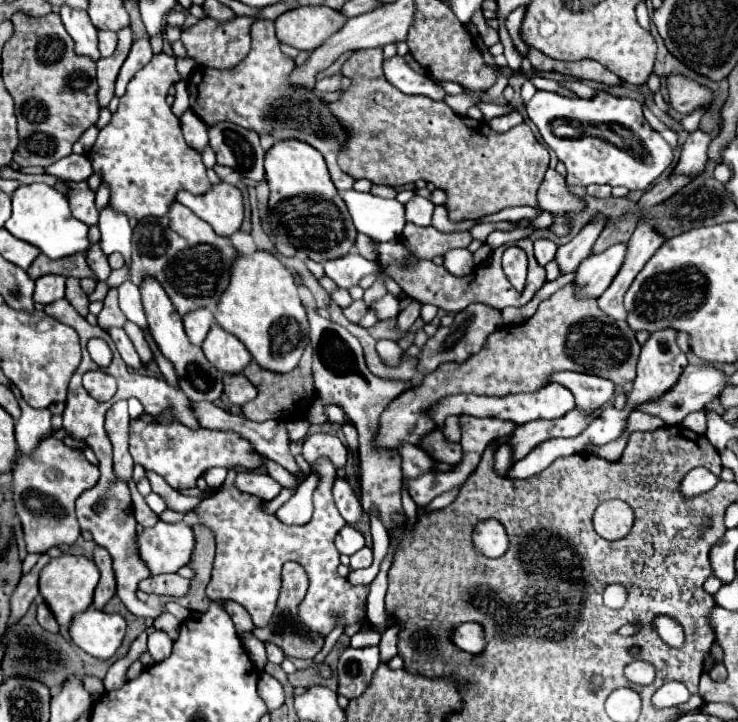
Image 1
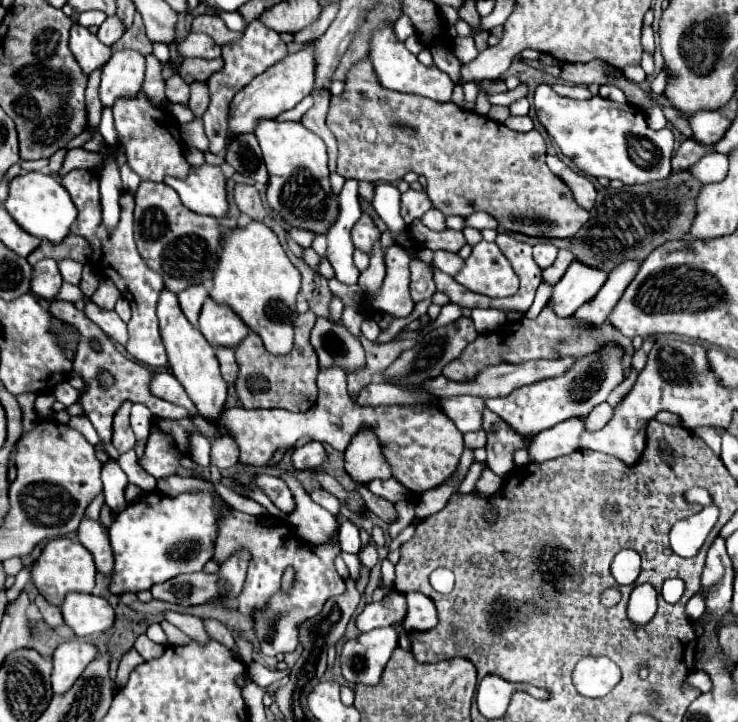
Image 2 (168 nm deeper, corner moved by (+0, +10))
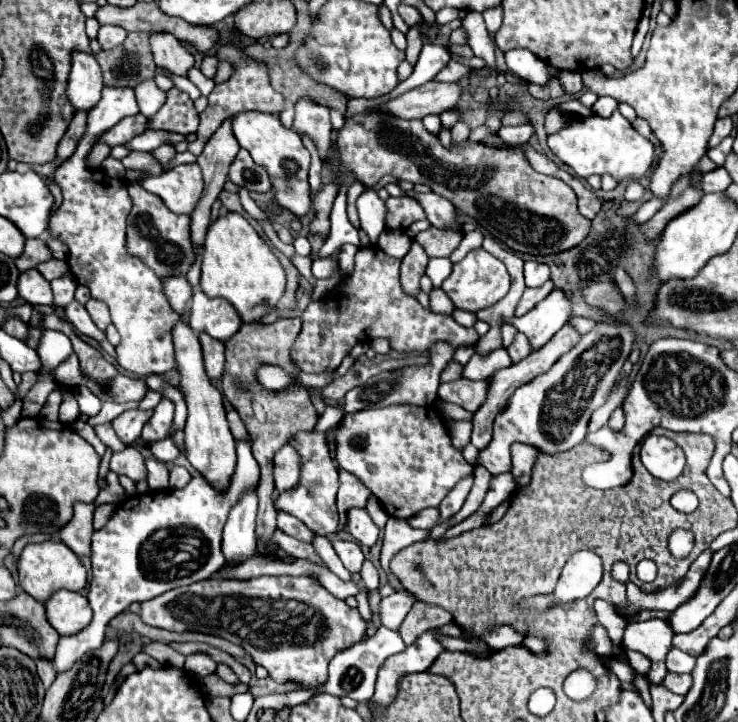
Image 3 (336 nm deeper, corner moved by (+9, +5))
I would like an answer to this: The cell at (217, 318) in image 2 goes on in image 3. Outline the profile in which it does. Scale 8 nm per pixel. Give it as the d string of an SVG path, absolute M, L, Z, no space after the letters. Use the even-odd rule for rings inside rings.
M196 287L192 303L190 303L188 325L196 333L208 333L210 337L218 341L228 341L240 329L242 321L228 301L208 299Z

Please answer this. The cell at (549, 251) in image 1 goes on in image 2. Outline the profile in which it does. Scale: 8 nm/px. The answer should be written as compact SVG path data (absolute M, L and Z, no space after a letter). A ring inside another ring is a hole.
M535 244L533 246L533 256L535 256L535 262L541 270L549 268L553 264L553 260L557 258L557 248L553 244Z

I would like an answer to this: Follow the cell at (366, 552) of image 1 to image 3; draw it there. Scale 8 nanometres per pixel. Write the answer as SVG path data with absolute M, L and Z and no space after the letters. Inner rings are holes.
M364 559L360 575L362 575L362 581L364 581L366 589L376 589L376 587L378 587L378 579L380 579L380 577L378 577L378 569L374 567L374 563L372 563L372 561Z

